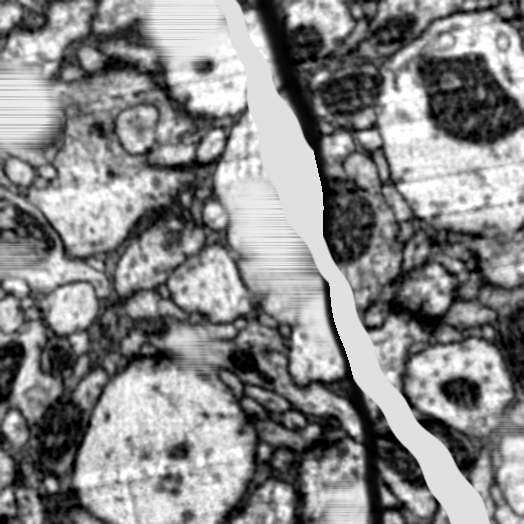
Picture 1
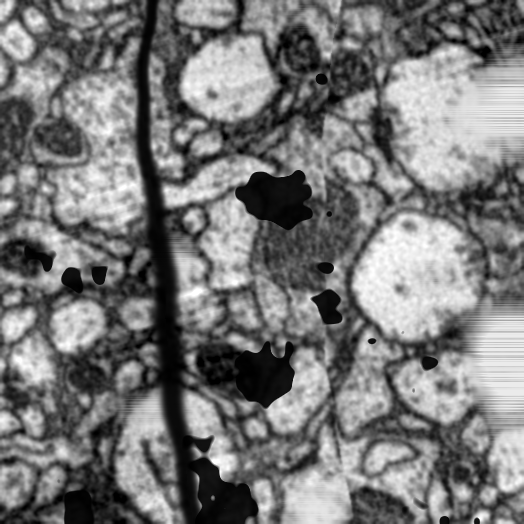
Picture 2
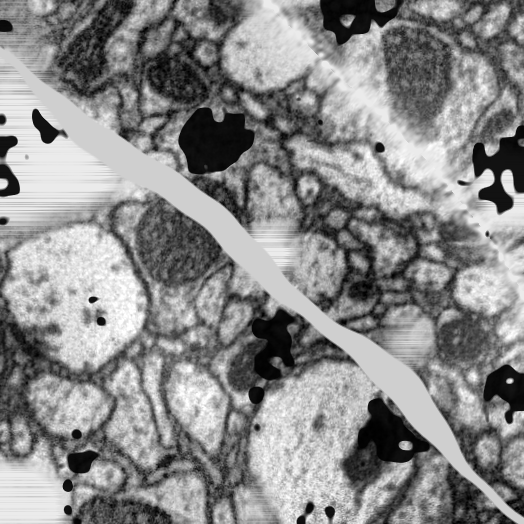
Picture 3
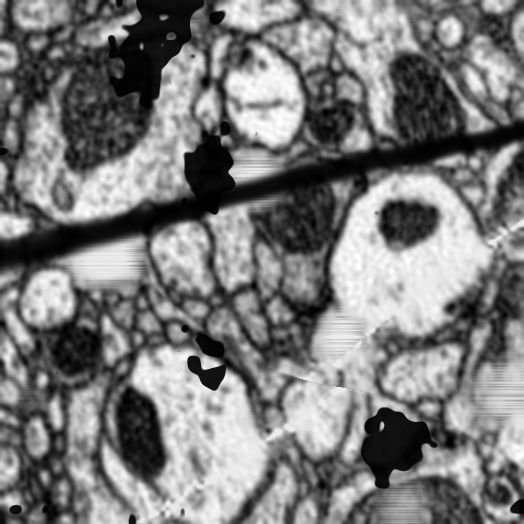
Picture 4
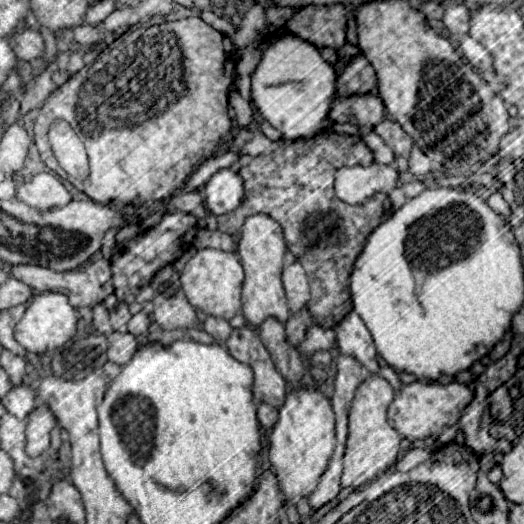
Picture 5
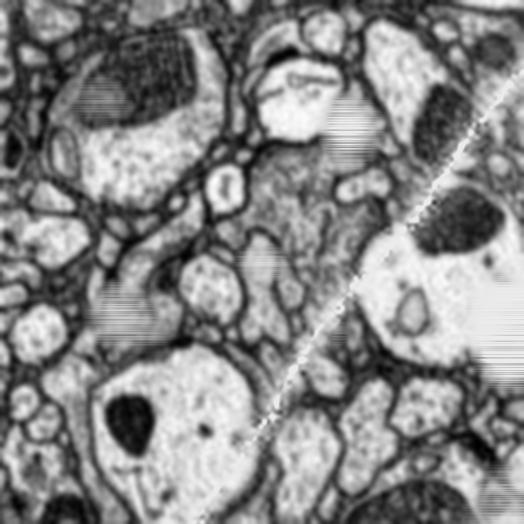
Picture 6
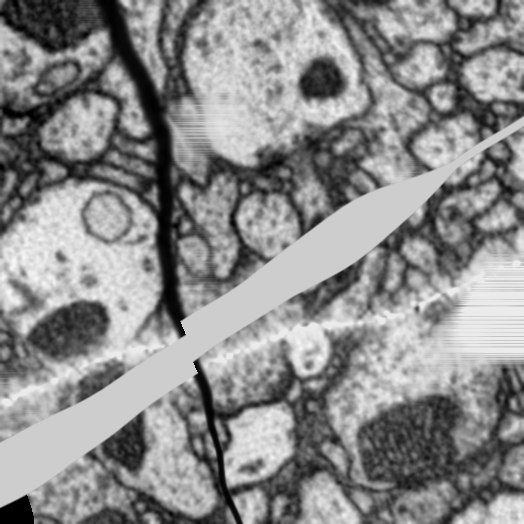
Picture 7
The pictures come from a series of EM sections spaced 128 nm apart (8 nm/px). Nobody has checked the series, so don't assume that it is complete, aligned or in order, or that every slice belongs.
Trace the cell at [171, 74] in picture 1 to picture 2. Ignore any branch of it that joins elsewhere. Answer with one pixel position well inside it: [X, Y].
[228, 80]

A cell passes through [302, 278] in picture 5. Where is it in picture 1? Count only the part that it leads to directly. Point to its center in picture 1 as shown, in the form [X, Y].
[281, 303]

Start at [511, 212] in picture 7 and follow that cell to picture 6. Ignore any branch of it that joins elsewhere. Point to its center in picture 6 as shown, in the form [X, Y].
[11, 271]

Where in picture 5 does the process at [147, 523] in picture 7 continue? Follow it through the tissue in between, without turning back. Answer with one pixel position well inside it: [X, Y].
[477, 54]

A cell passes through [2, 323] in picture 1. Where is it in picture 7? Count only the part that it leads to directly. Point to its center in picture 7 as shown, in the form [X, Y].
[451, 221]

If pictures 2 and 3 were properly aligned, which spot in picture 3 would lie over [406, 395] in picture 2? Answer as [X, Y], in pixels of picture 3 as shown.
[92, 412]

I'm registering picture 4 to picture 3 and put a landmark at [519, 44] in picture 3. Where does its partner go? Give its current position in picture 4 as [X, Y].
[4, 68]

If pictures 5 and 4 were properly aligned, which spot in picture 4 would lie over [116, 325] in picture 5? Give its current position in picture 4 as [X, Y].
[115, 312]

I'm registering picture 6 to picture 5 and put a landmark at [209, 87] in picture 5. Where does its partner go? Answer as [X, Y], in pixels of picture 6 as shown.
[204, 93]

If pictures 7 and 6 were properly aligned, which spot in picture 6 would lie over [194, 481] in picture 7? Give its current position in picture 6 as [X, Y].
[392, 82]

